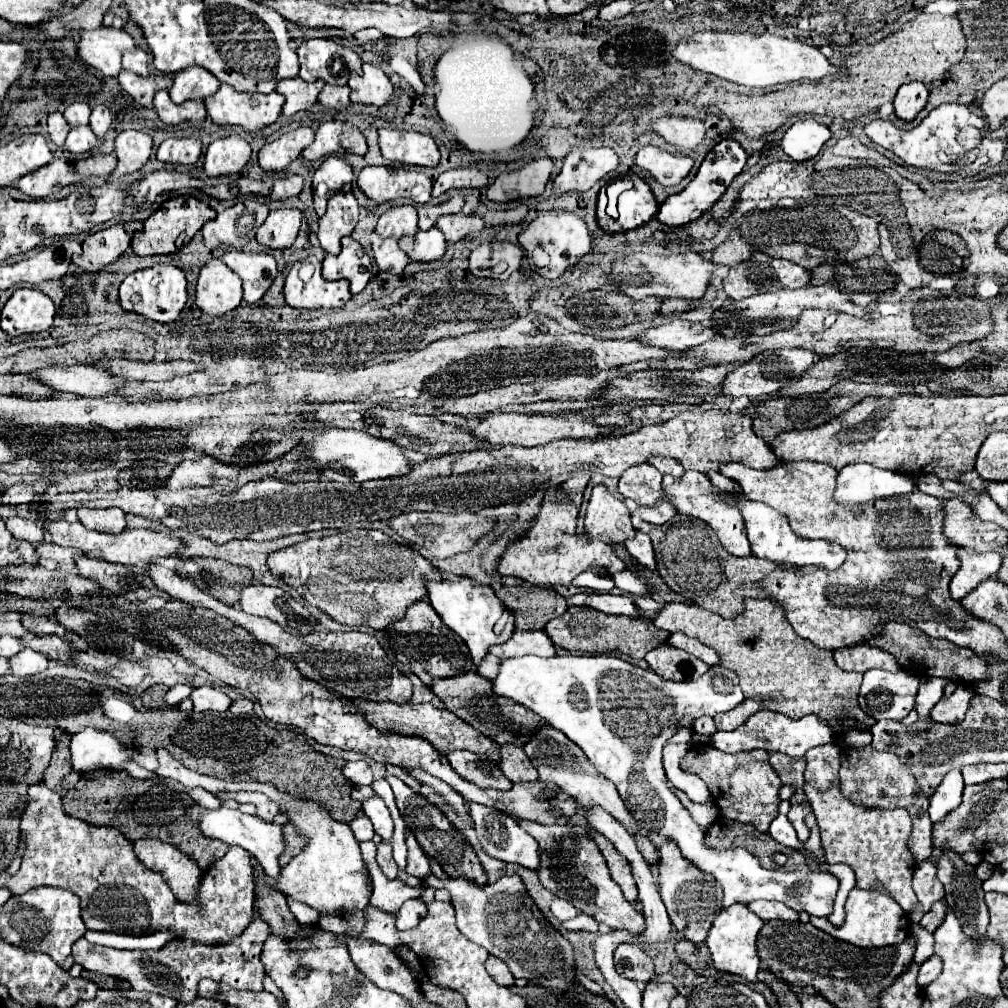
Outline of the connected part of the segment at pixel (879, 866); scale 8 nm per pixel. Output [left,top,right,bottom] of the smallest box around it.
[803,744,919,914]

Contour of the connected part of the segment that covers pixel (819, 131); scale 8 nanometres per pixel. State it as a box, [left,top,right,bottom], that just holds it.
[779,116,831,162]

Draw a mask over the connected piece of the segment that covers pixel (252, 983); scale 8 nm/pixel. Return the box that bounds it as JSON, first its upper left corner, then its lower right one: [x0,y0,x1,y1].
[73,918,269,1002]

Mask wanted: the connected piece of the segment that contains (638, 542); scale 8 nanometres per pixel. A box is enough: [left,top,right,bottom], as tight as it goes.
[625,530,655,568]

